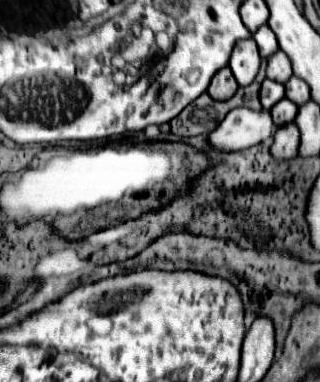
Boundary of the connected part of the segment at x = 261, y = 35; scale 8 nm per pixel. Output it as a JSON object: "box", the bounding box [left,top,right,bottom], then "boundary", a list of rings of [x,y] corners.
{"box":[253,25,279,57],"boundary":[[[261,25],[259,29],[257,29],[257,33],[253,33],[253,39],[257,41],[257,45],[259,45],[259,53],[261,53],[261,57],[271,57],[277,49],[279,49],[279,45],[277,45],[277,37],[273,35],[273,31],[269,29],[269,25]]]}

